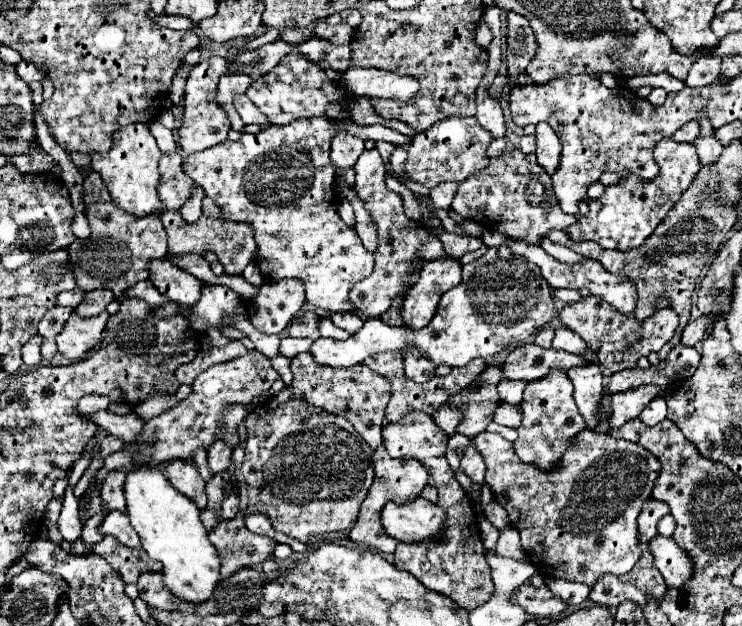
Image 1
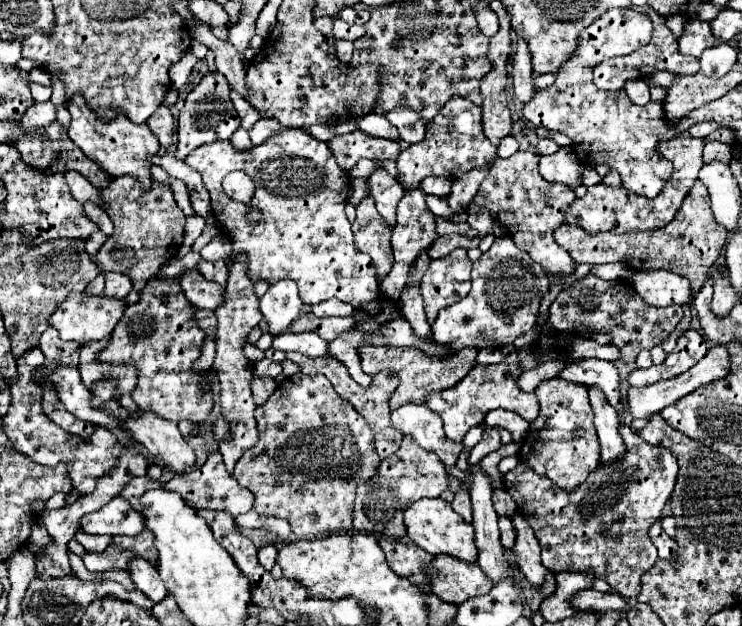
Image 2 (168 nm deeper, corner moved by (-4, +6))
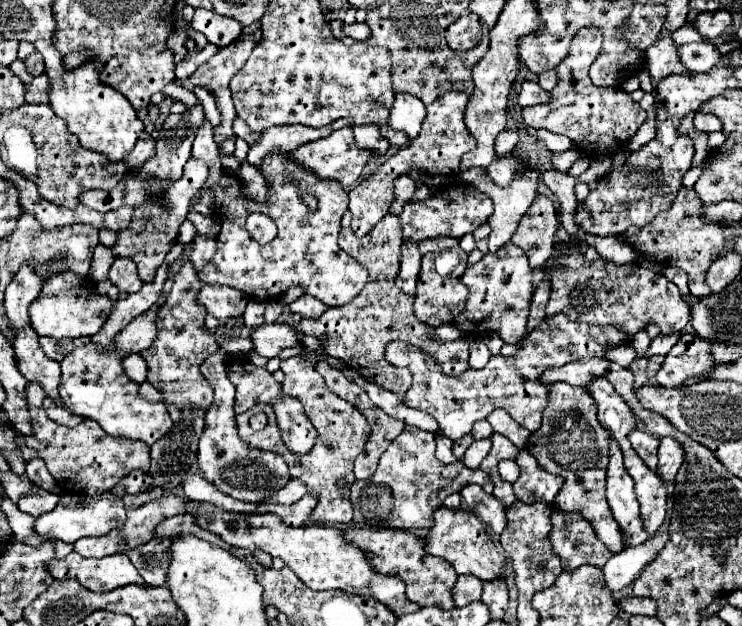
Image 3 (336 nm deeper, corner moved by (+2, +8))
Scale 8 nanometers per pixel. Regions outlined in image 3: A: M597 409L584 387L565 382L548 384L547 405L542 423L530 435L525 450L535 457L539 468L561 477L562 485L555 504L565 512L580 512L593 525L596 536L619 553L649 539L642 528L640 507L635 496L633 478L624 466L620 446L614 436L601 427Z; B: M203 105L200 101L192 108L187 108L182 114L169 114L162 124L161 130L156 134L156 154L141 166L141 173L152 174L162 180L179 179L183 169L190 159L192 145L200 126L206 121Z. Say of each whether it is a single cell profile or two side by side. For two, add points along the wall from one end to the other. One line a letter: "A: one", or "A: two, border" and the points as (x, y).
A: two, border (610, 436), (604, 472), (605, 498), (614, 520), (620, 527), (622, 540), (626, 546)
B: one

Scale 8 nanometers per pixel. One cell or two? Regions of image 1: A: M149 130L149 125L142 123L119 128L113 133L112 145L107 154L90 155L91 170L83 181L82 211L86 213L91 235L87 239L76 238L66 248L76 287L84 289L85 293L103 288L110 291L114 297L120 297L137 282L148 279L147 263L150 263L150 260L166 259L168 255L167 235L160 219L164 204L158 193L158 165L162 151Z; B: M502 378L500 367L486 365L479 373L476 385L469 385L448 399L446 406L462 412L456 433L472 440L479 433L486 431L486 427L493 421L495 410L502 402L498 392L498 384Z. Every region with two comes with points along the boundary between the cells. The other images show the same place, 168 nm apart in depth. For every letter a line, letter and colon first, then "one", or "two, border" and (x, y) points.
A: two, border (91, 170), (100, 176), (110, 198), (128, 213), (137, 217), (151, 214), (159, 215)
B: one

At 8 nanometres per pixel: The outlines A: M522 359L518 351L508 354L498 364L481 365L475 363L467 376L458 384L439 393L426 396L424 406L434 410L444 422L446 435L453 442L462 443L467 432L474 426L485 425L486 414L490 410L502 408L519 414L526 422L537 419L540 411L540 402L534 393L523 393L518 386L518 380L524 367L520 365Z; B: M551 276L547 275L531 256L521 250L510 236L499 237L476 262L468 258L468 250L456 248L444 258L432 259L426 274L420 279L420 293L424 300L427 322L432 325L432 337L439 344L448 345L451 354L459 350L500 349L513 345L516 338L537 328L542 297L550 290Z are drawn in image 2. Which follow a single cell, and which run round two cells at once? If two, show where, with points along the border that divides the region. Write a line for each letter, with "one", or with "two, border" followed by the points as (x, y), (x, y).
A: one
B: two, border (472, 262), (469, 291), (458, 302), (443, 307), (436, 315), (433, 324)

